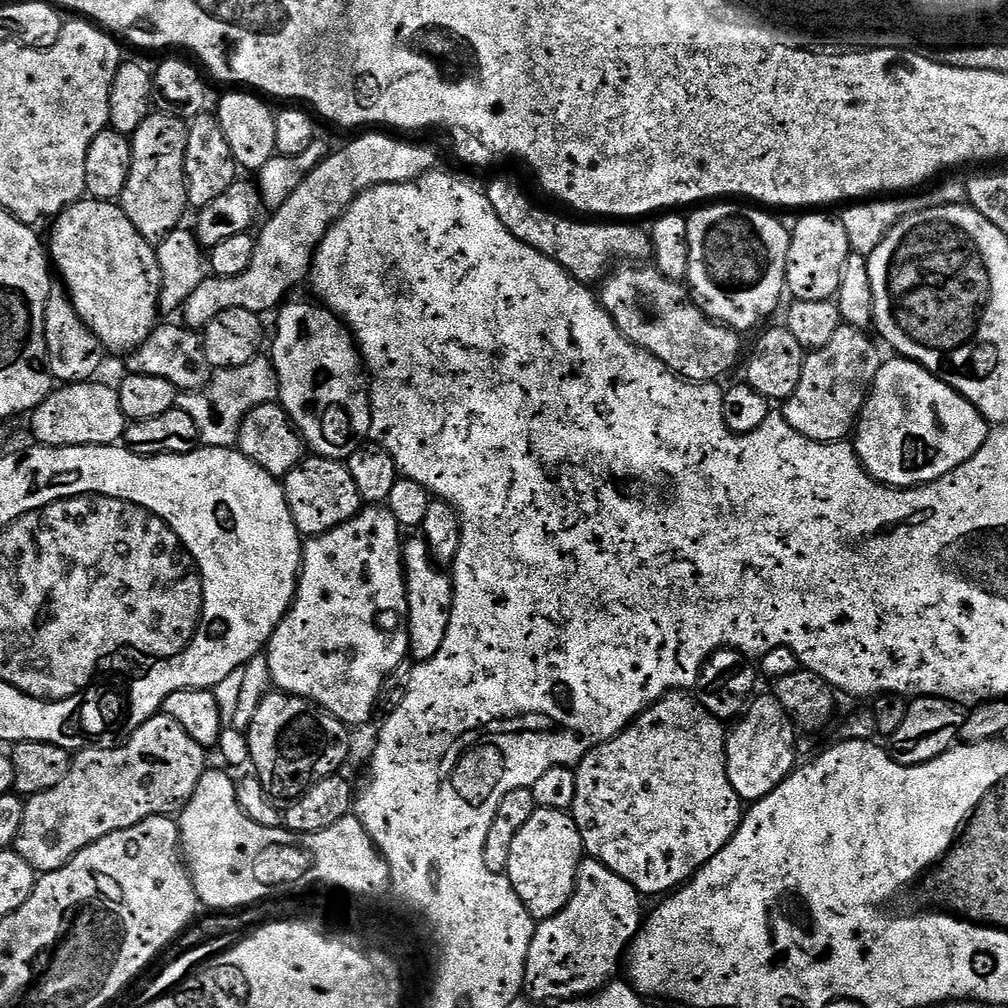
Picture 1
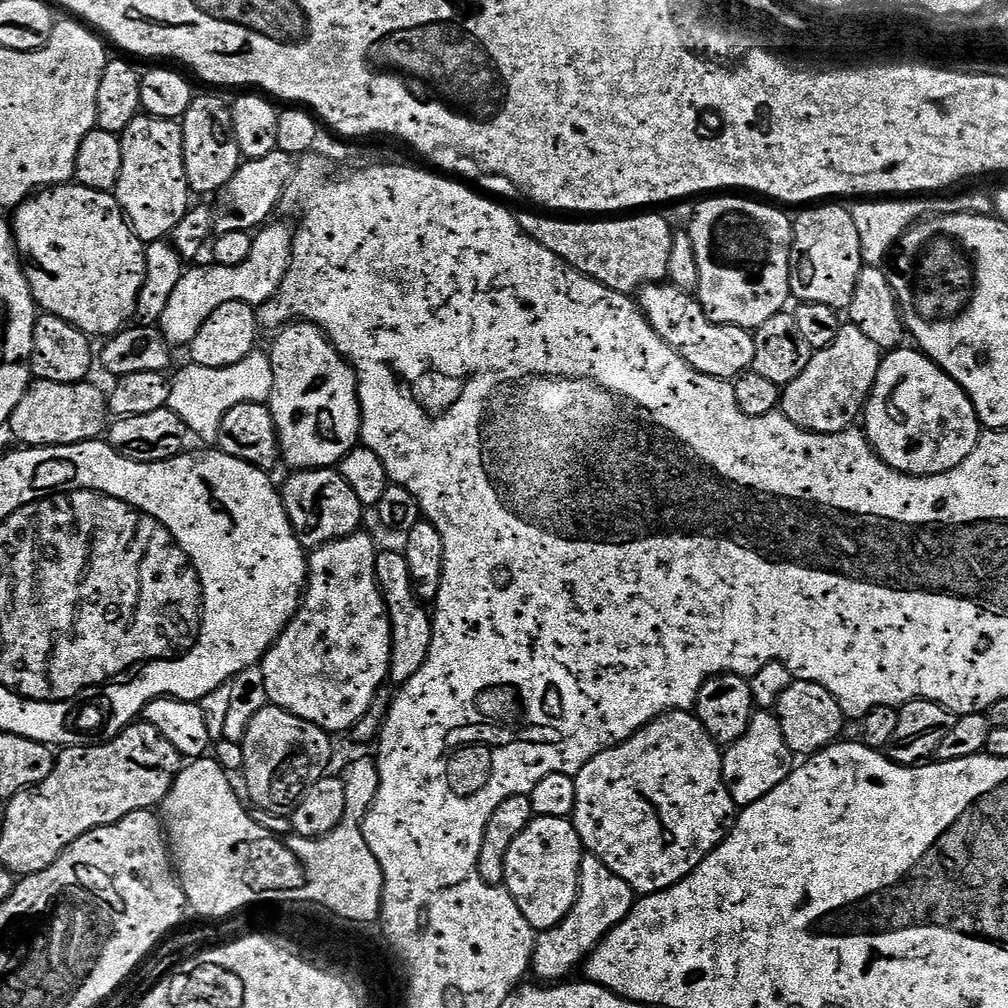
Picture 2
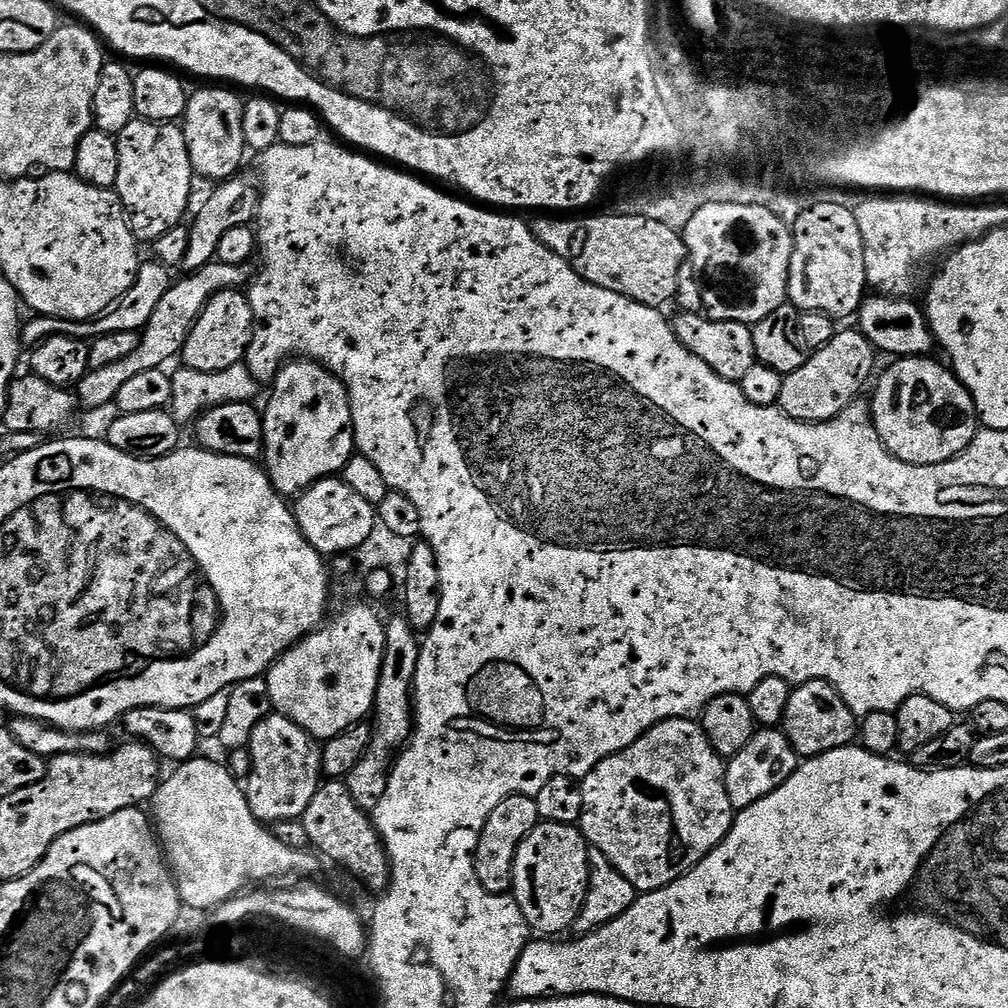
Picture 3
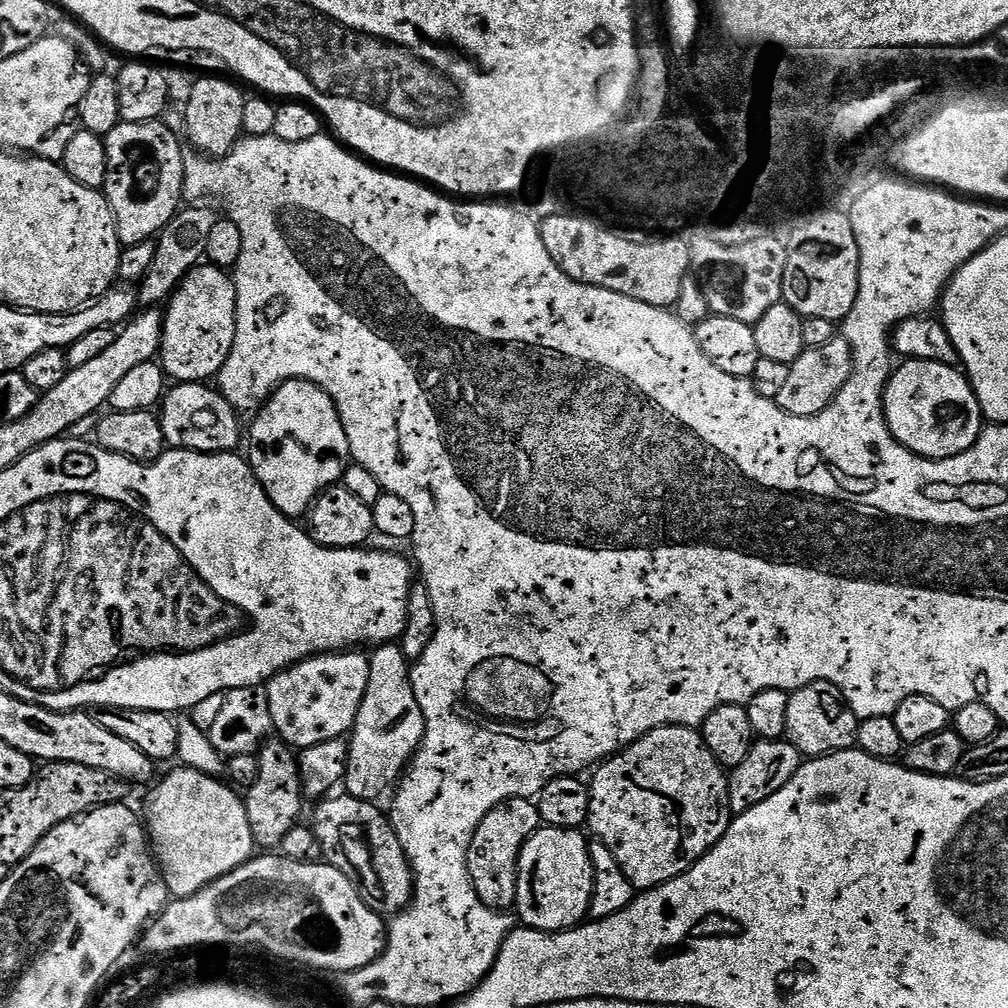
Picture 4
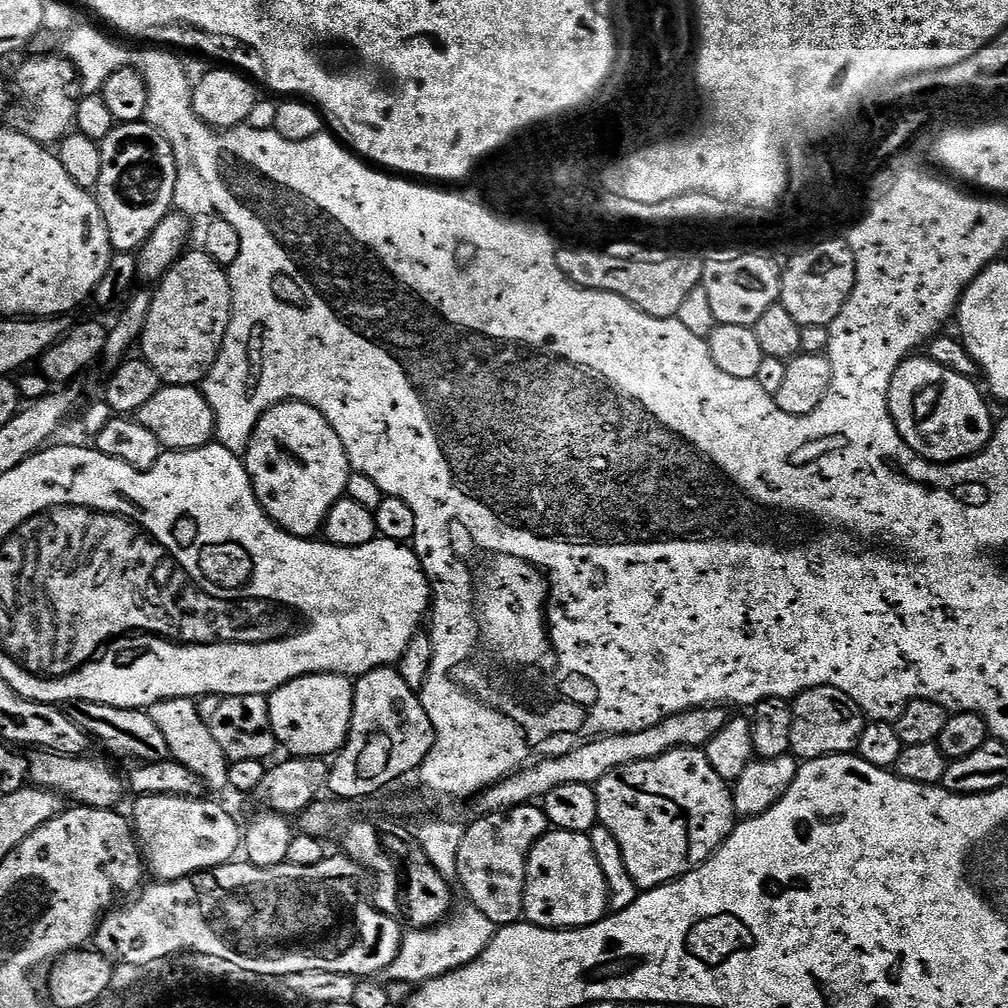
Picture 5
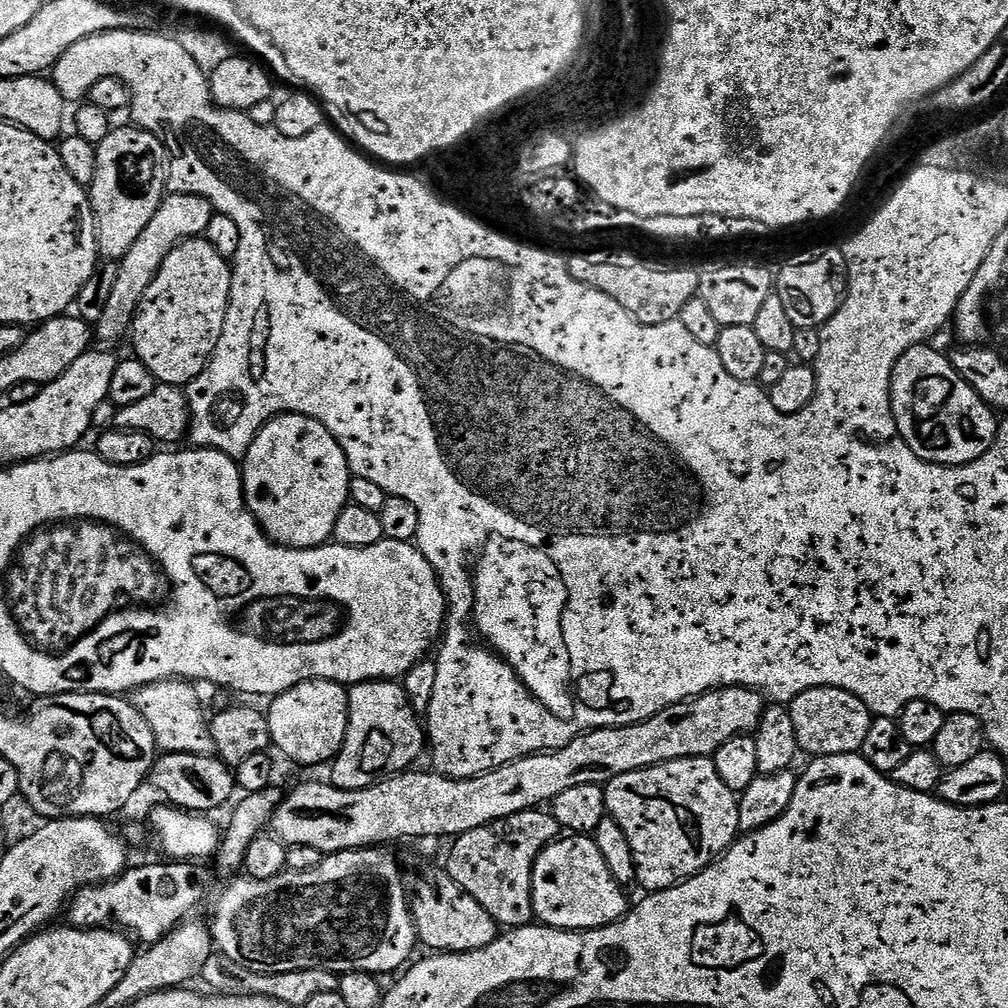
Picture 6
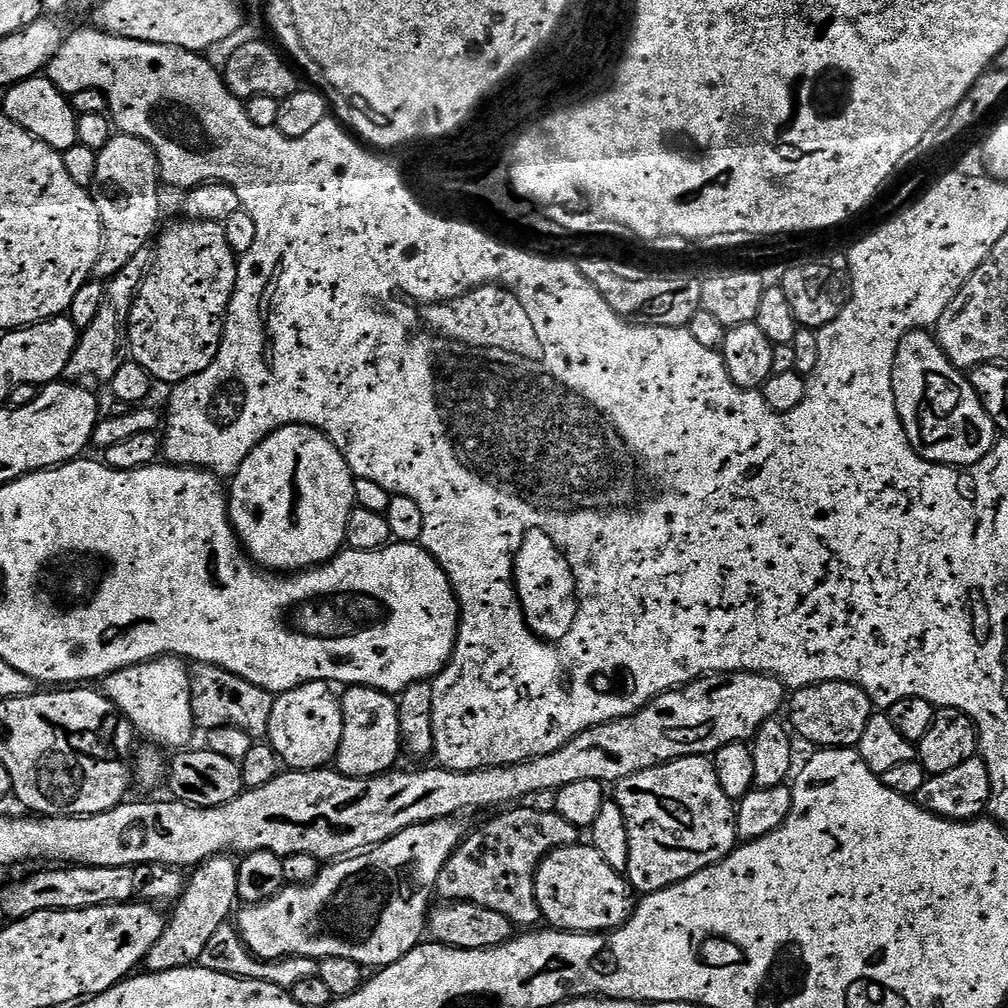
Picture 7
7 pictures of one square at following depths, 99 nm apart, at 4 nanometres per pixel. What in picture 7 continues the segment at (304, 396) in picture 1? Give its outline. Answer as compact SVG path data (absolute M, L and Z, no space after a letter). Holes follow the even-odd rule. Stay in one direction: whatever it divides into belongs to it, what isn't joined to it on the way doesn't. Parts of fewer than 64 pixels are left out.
M288 424L285 428L279 428L277 432L271 432L262 443L242 462L236 475L230 480L230 495L228 496L228 517L232 520L232 528L245 552L248 553L253 564L272 574L299 574L309 568L319 568L321 564L327 564L329 560L340 555L346 544L346 522L350 522L350 514L356 507L356 495L354 486L356 480L348 469L348 463L337 448L317 428L311 428L305 424Z

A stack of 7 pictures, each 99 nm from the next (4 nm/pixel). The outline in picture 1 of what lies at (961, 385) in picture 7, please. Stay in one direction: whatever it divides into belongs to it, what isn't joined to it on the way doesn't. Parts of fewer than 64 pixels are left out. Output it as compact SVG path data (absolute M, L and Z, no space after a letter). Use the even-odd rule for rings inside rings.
M903 358L885 359L868 389L868 399L860 412L854 429L854 447L860 464L870 476L889 488L918 488L941 480L958 466L962 466L986 442L990 425L976 407L964 396L959 396L945 380L926 371L913 360Z

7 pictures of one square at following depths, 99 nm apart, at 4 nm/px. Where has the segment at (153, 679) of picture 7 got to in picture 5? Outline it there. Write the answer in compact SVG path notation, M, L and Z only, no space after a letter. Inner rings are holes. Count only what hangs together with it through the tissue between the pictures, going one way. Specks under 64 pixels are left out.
M170 698L159 700L147 709L149 718L162 730L162 738L166 738L168 756L178 761L186 770L194 770L198 774L201 785L214 792L225 791L228 788L229 760L218 746L217 739L211 732L211 726L199 716L199 706L192 698Z

